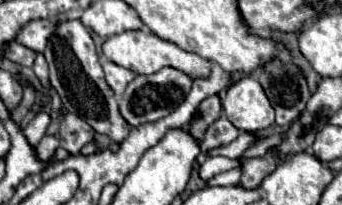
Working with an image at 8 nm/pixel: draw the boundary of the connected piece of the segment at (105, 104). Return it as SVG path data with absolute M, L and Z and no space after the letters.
M57 19L55 35L51 35L43 55L49 63L51 87L59 93L61 103L67 107L67 111L87 121L97 133L105 133L121 143L131 129L125 125L125 119L117 109L115 93L105 83L95 43L85 25L79 19Z

